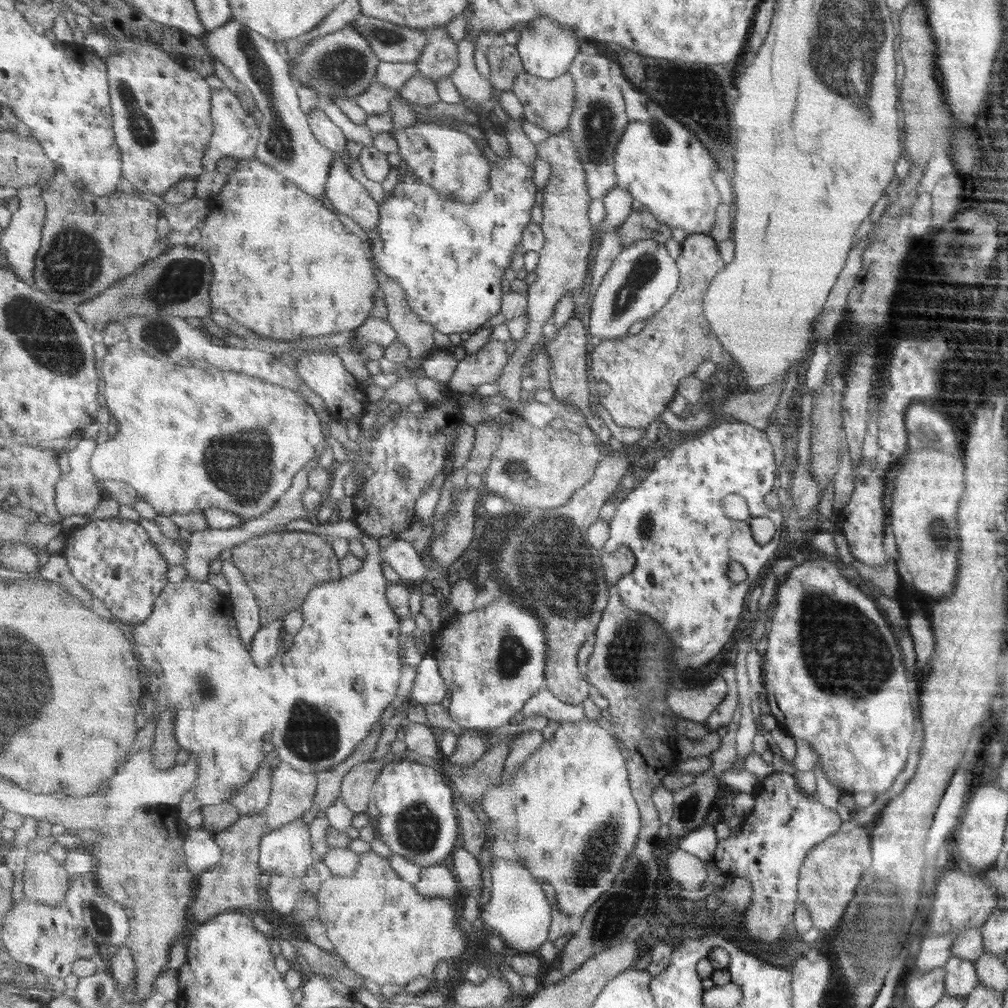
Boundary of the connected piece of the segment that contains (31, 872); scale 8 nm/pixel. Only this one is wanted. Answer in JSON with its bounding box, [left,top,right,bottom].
[25,852,70,906]

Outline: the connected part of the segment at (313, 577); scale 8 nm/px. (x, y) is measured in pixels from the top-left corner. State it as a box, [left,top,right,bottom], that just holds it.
[232,531,343,627]

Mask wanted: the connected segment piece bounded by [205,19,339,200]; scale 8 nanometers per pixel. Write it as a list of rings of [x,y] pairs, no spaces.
[[[234,19],[224,28],[207,34],[205,46],[217,60],[226,63],[254,94],[257,108],[263,114],[260,119],[263,133],[258,144],[258,158],[297,182],[308,194],[320,200],[322,196],[327,197],[331,170],[339,154],[324,146],[314,134],[309,116],[301,105],[298,84],[292,78],[292,66],[276,48],[276,43]]]

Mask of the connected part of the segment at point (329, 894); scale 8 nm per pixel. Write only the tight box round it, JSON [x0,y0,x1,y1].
[319,851,468,987]

